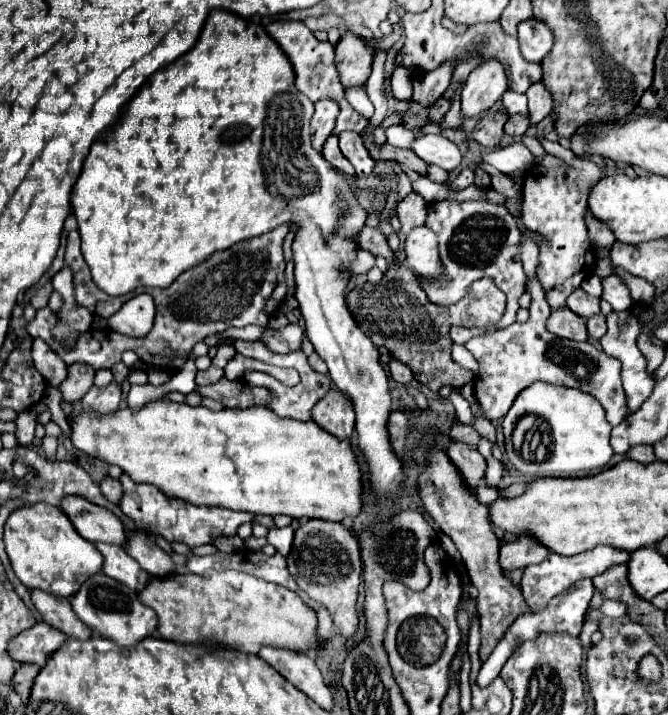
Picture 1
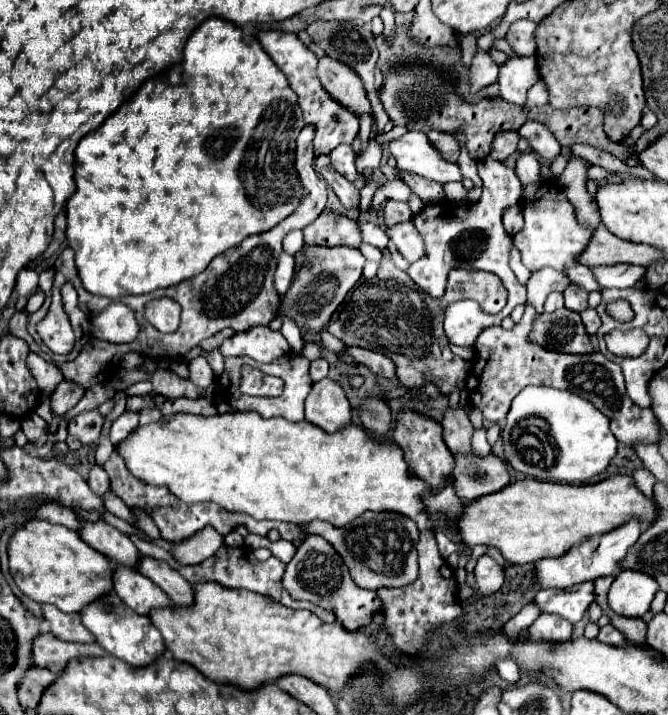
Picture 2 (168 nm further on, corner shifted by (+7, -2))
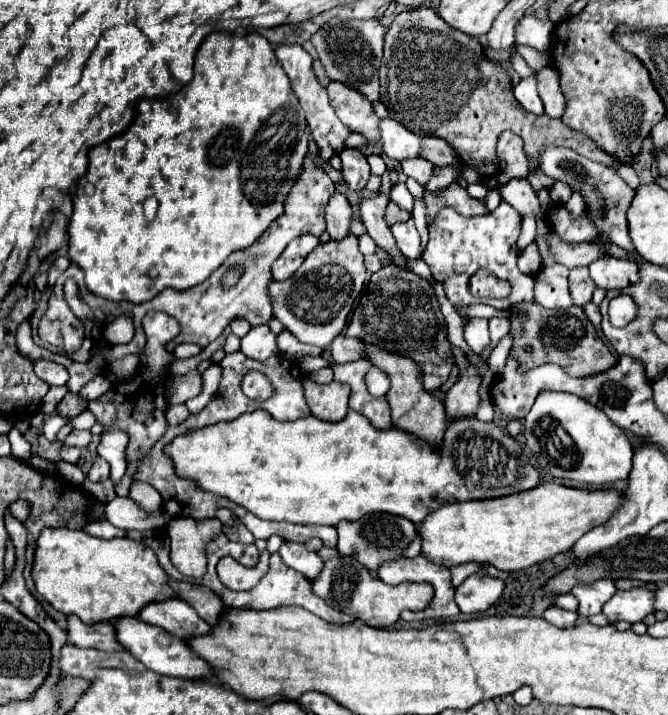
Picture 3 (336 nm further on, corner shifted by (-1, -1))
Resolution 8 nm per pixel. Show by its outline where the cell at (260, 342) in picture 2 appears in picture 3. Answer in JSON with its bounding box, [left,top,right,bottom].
[240,325,280,361]

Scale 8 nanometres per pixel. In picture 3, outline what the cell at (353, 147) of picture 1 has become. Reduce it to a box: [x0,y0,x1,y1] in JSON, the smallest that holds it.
[340,149,370,191]

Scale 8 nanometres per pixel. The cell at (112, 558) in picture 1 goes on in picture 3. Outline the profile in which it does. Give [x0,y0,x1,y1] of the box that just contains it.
[140,597,210,639]

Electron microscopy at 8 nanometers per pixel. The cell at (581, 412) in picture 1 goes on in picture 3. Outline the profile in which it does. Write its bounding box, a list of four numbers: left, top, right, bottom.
[522,391,632,485]

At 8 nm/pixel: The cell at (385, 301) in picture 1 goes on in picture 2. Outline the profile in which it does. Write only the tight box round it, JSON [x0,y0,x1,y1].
[328,250,508,394]

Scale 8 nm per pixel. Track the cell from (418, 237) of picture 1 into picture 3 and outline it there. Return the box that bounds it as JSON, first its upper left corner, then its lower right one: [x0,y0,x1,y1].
[390,219,420,259]

